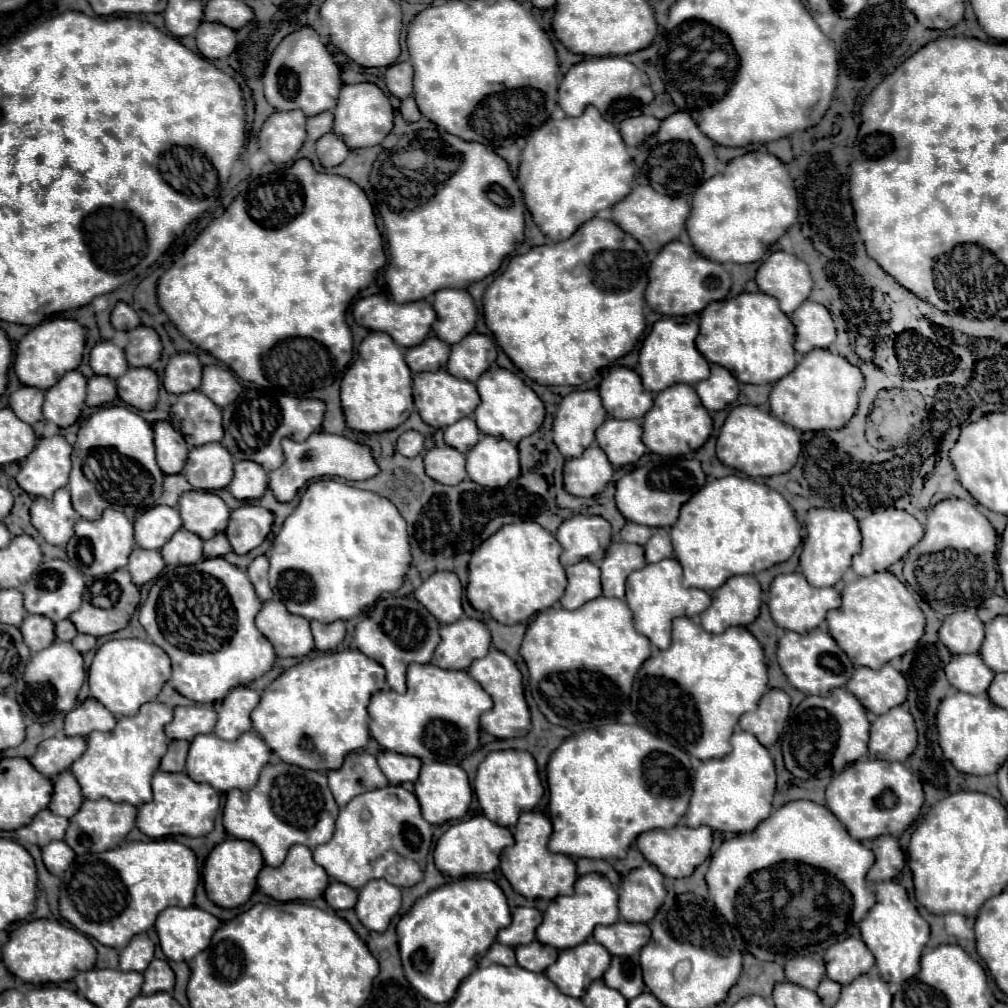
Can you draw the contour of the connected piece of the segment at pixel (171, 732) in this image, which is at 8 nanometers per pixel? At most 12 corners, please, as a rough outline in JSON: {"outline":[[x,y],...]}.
{"outline":[[174,707],[168,739],[212,733],[216,711]]}

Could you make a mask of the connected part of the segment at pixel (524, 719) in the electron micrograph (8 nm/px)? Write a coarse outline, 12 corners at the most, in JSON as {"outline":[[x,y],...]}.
{"outline":[[496,647],[468,673],[494,699],[486,733],[524,737],[530,711],[522,675]]}

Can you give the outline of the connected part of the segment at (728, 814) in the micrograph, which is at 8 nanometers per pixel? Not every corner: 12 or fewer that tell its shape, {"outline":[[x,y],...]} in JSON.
{"outline":[[734,733],[696,769],[688,827],[748,833],[772,811],[768,749]]}

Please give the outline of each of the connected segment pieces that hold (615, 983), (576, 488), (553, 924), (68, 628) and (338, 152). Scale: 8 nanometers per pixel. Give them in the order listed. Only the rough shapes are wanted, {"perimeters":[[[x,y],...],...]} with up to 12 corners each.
{"perimeters":[[[612,957],[604,983],[628,1001],[646,989],[636,957]],[[598,445],[564,465],[564,487],[594,497],[612,479]],[[600,873],[544,911],[536,939],[556,949],[584,943],[618,921],[618,895]],[[70,619],[58,621],[54,633],[60,641],[72,641],[78,635]],[[334,133],[316,141],[326,169],[340,165],[350,149]]]}

